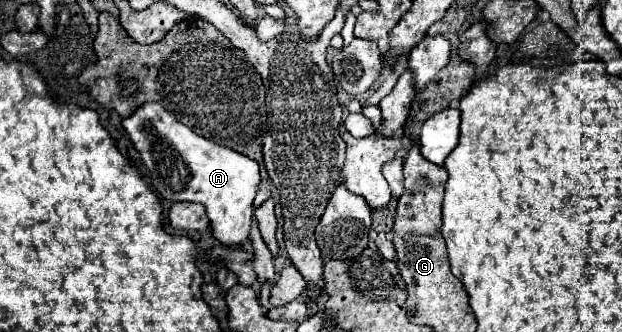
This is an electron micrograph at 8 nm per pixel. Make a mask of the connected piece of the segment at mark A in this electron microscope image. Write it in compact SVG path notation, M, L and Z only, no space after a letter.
M141 104L123 122L135 150L145 164L155 192L169 202L197 202L207 210L211 234L225 246L241 246L249 236L253 198L259 186L259 164L251 158L213 144L175 120L159 104Z

